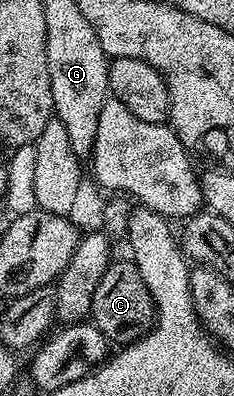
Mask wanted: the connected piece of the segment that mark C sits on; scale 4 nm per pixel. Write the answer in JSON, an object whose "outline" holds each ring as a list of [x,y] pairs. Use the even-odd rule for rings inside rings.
{"outline":[[[131,259],[110,262],[98,287],[95,287],[95,294],[92,295],[89,319],[107,341],[117,345],[137,341],[151,330],[156,320],[154,299],[139,274],[137,265]]]}

